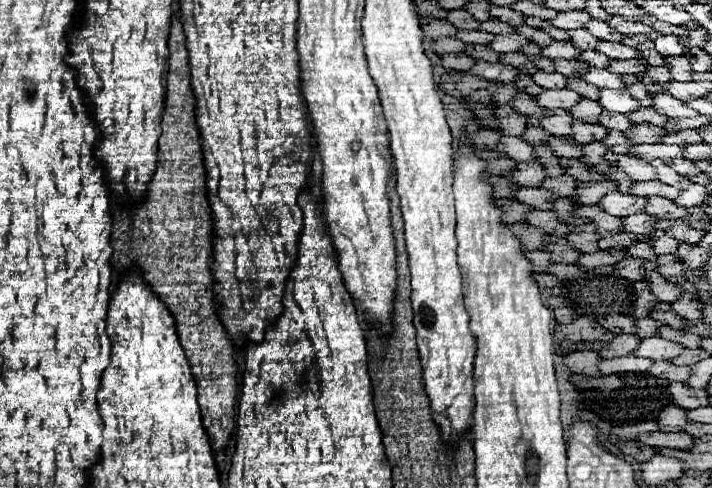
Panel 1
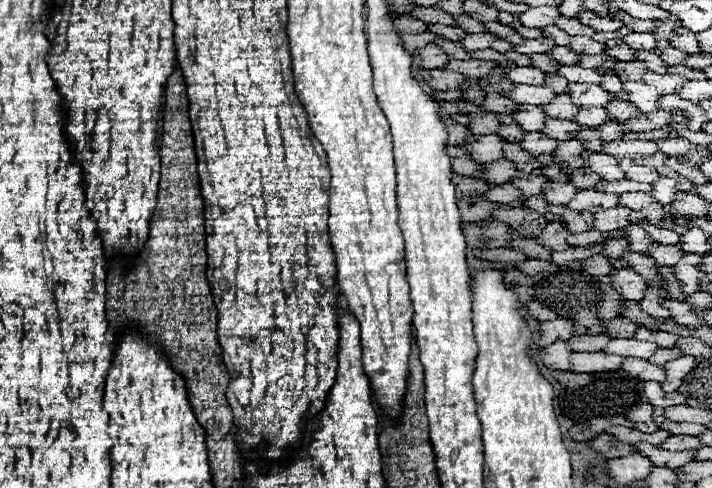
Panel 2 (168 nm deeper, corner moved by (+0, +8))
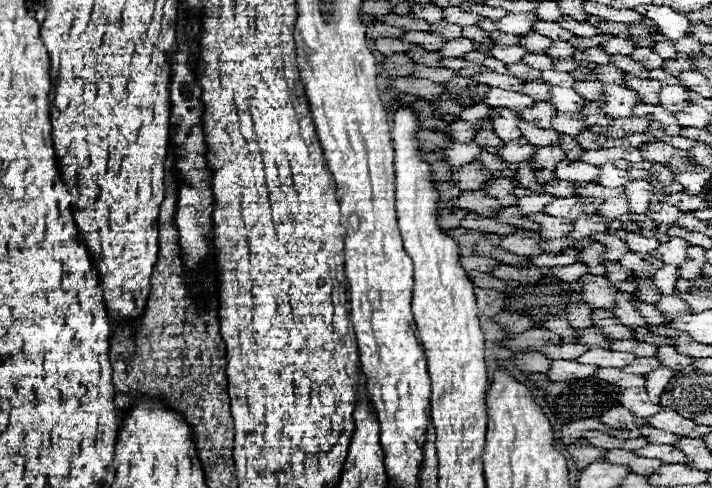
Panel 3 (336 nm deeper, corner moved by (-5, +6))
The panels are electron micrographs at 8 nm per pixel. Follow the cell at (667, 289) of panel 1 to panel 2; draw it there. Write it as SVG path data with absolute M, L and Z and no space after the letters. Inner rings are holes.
M619 269L619 271L611 273L611 279L613 279L613 285L617 285L617 291L623 295L623 299L639 301L645 295L645 291L649 289L643 275L639 275L633 269Z

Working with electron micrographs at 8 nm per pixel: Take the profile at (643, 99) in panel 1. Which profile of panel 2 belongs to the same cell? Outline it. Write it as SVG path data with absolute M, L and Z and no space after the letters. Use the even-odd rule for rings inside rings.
M605 71L603 73L603 81L601 81L601 87L611 91L611 93L623 93L623 81L619 75L615 75L613 71Z

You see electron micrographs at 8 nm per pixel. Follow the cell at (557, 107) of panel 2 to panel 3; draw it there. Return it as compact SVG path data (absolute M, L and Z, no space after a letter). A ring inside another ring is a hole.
M540 101L540 103L534 103L532 107L526 107L524 111L520 111L518 117L522 121L532 121L546 129L546 127L550 127L550 121L556 117L556 111L548 101Z

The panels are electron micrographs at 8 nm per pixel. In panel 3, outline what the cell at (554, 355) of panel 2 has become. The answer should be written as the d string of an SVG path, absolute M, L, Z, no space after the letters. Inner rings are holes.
M516 353L512 357L512 363L522 373L546 373L550 367L550 359L542 353Z

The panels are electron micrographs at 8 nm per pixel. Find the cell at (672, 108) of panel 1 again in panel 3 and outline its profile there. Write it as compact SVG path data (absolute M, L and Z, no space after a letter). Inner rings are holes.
M604 85L602 95L602 113L608 117L628 117L632 115L632 107L638 103L638 95L634 91L626 91L622 85Z

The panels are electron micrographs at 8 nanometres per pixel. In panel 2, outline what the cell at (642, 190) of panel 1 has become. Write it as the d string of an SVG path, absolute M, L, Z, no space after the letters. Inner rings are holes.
M619 179L619 181L603 181L597 185L599 191L609 191L609 193L629 193L629 191L651 191L653 185L651 183L639 183L639 181L631 181L631 179Z

